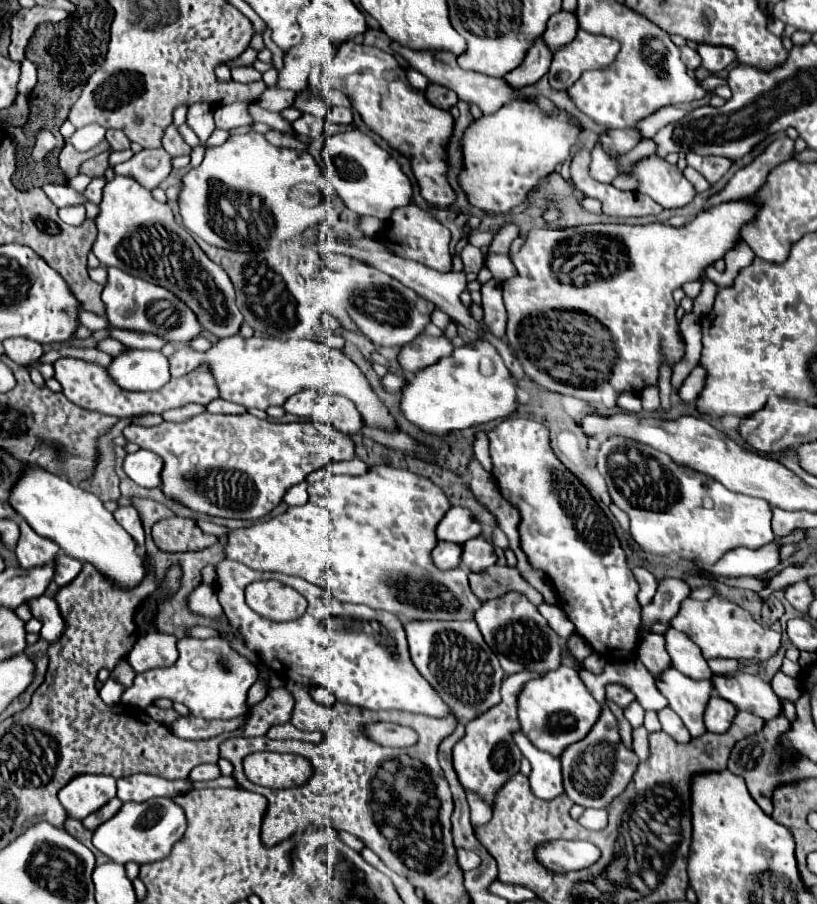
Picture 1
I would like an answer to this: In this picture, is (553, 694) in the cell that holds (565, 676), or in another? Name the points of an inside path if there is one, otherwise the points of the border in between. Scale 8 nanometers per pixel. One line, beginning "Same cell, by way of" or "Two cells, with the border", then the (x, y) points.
Same cell, by way of (564, 687)

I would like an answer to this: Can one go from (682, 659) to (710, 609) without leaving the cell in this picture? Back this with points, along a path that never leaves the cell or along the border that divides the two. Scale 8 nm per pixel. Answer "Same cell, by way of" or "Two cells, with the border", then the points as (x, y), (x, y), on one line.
Two cells, with the border (670, 627), (685, 633), (691, 638), (701, 649), (705, 660), (708, 661)

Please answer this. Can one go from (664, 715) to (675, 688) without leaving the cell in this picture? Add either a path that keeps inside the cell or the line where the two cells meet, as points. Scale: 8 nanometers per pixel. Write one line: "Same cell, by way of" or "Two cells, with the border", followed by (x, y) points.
Two cells, with the border (669, 705), (673, 709), (673, 712), (676, 712), (677, 716), (681, 718), (683, 724), (685, 725), (685, 728), (687, 728), (692, 738)

